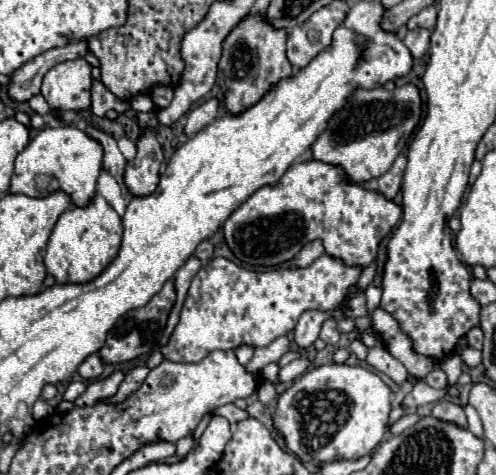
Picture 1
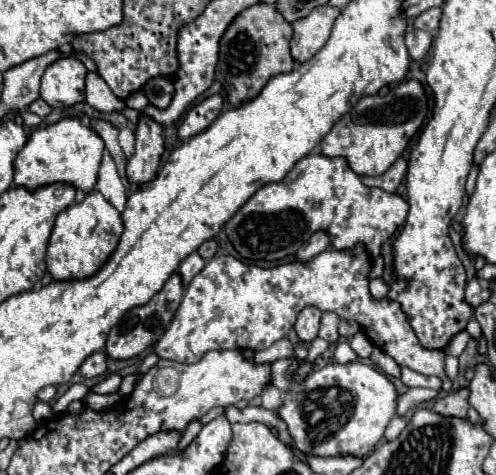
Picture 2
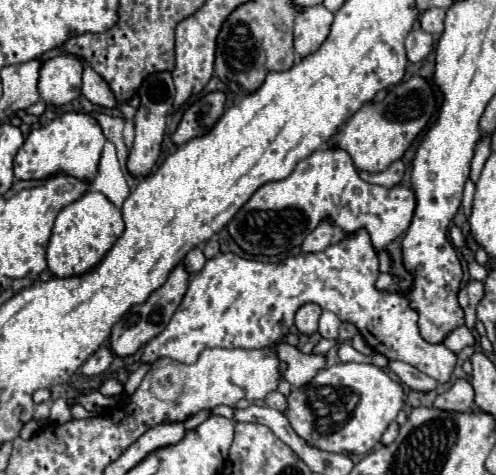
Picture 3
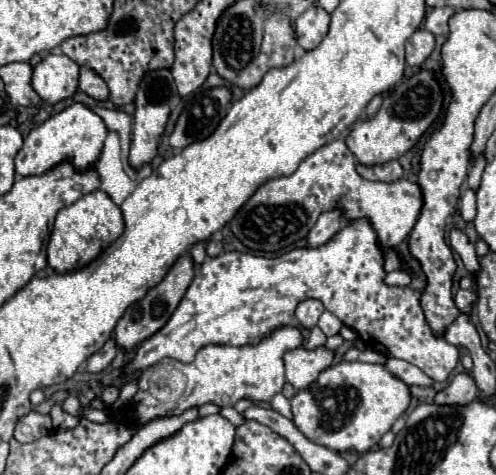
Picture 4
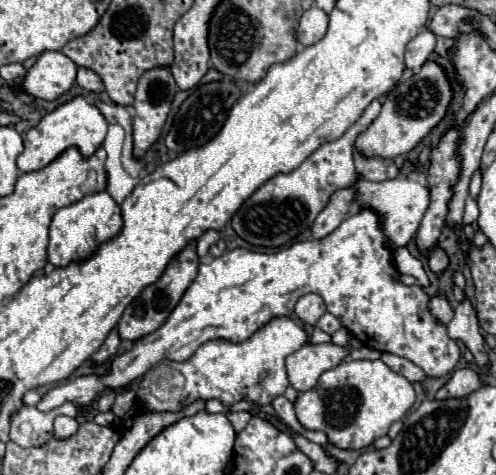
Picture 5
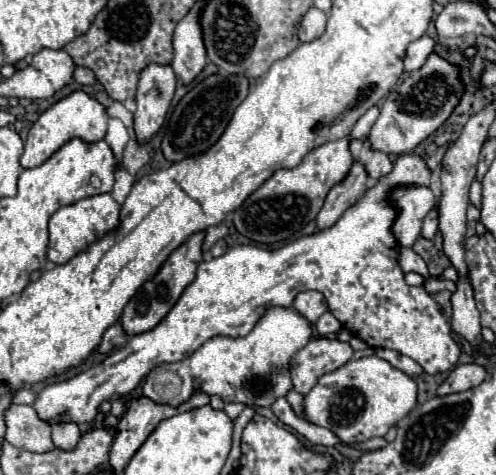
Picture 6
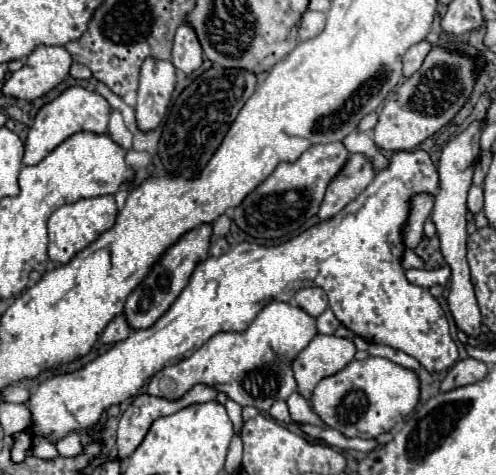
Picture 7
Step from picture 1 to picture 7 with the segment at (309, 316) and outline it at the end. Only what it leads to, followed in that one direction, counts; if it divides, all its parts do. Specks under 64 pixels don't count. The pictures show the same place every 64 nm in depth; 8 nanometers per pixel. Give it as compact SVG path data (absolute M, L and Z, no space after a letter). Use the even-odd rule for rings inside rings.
M302 288L296 292L294 302L314 318L318 318L328 308L328 296L322 288Z

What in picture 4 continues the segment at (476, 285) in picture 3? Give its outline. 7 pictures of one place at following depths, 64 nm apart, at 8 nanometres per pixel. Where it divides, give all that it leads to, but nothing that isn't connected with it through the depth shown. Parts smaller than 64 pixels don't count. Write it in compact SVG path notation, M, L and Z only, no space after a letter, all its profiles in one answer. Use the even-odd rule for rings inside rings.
M460 288L460 290L456 292L456 296L454 296L454 302L456 302L456 306L458 306L462 312L470 312L474 300L476 300L476 296L474 296L472 290L462 290L462 288Z

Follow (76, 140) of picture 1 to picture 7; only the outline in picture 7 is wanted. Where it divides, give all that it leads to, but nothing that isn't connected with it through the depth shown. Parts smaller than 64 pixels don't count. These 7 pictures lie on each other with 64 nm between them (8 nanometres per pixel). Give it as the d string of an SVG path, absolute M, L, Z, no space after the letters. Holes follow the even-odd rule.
M70 86L66 88L58 98L54 98L52 102L44 104L34 118L34 124L28 132L26 138L26 152L24 152L24 164L26 166L34 166L38 164L42 158L46 158L58 144L62 144L68 136L76 134L76 132L96 132L96 134L104 134L108 128L108 118L110 118L110 104L104 100L104 96L100 96L98 92L90 92L82 86Z

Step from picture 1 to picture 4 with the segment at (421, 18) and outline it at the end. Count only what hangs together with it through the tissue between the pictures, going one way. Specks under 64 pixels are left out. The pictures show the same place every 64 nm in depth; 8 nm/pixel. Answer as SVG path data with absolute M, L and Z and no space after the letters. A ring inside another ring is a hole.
M444 6L444 8L434 8L428 16L426 16L426 20L424 20L424 28L428 30L428 32L432 32L434 36L448 36L448 32L450 32L450 28L448 28L448 20L452 18L456 14L456 10L454 8L448 8L448 6Z

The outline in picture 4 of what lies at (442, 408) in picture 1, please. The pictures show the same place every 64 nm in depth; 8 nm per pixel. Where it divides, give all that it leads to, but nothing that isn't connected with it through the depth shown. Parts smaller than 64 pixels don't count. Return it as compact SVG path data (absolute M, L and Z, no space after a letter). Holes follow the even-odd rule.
M468 372L456 374L454 380L436 394L436 404L470 404L478 396L478 386Z

